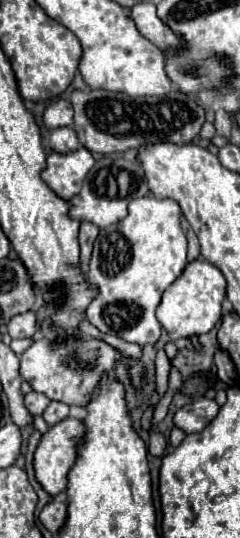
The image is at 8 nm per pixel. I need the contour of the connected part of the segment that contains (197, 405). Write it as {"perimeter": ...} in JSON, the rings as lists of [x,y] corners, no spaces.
{"perimeter":[[[200,396],[174,414],[174,424],[176,424],[176,428],[184,430],[186,434],[192,434],[192,432],[204,430],[216,418],[218,410],[220,410],[220,406],[214,400]]]}

